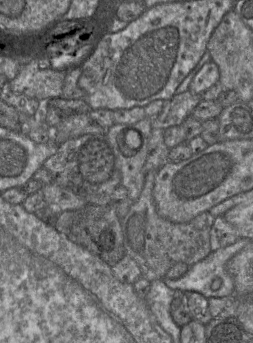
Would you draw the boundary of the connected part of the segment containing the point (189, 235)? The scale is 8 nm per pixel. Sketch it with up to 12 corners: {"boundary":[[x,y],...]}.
{"boundary":[[157,170],[121,220],[125,254],[147,280],[212,253],[215,216],[161,217]]}

